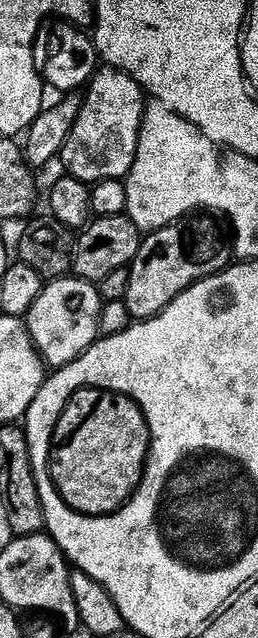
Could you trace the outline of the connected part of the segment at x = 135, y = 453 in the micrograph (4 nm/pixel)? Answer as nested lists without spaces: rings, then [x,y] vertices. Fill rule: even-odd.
[[[106,391],[97,397],[99,398],[93,413],[78,426],[77,433],[66,444],[58,443],[52,449],[48,467],[50,478],[67,502],[67,506],[75,511],[90,514],[124,508],[129,502],[129,497],[140,488],[149,459],[149,423],[145,420],[142,408],[130,396],[124,396],[119,392]]]

